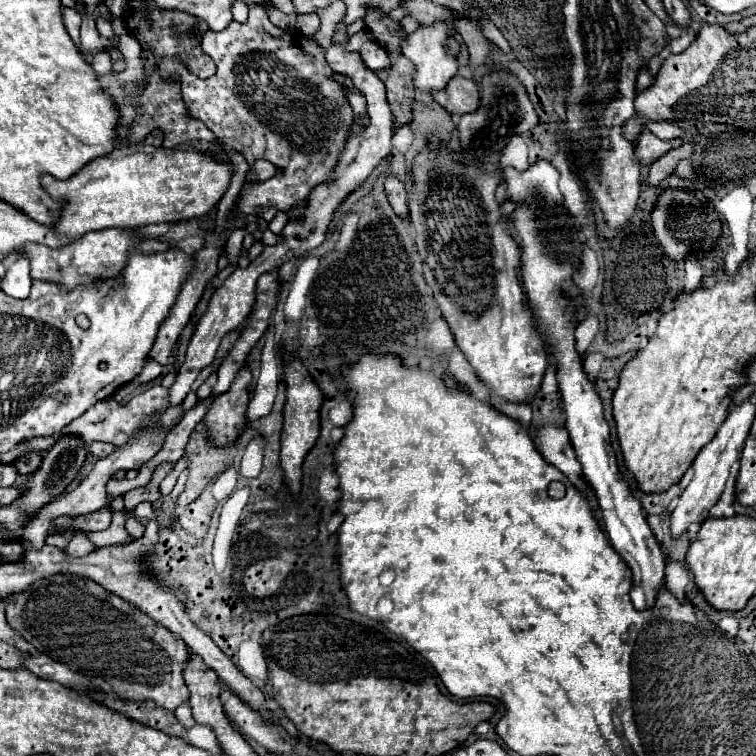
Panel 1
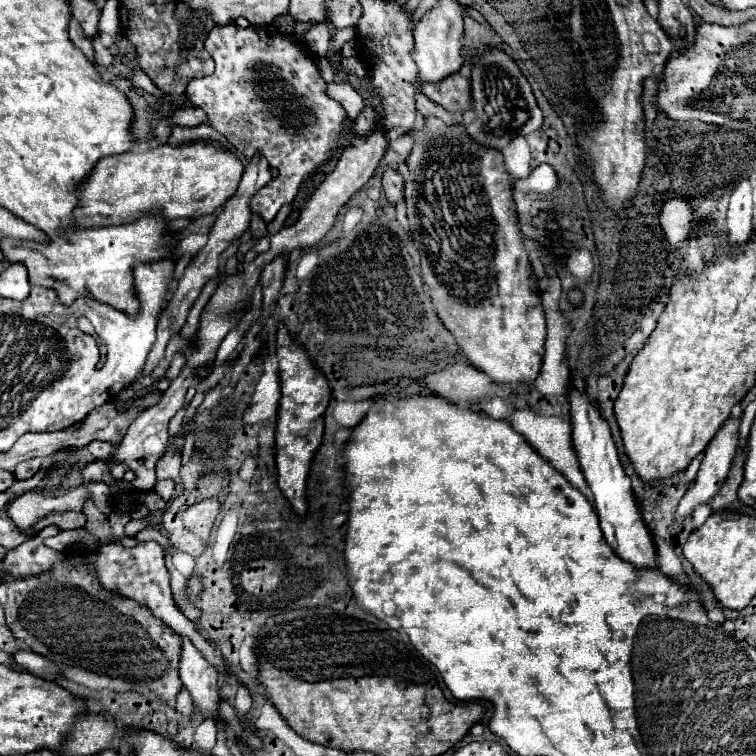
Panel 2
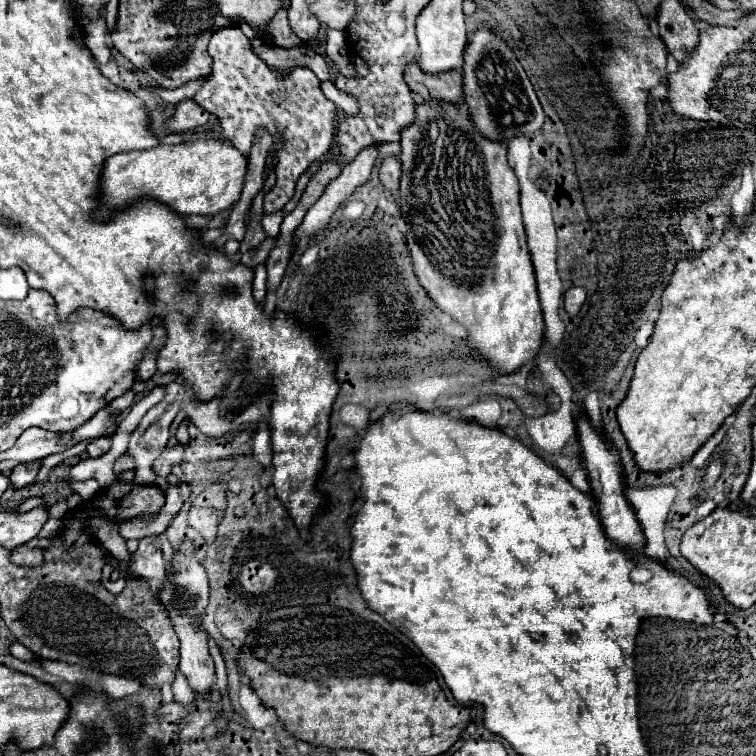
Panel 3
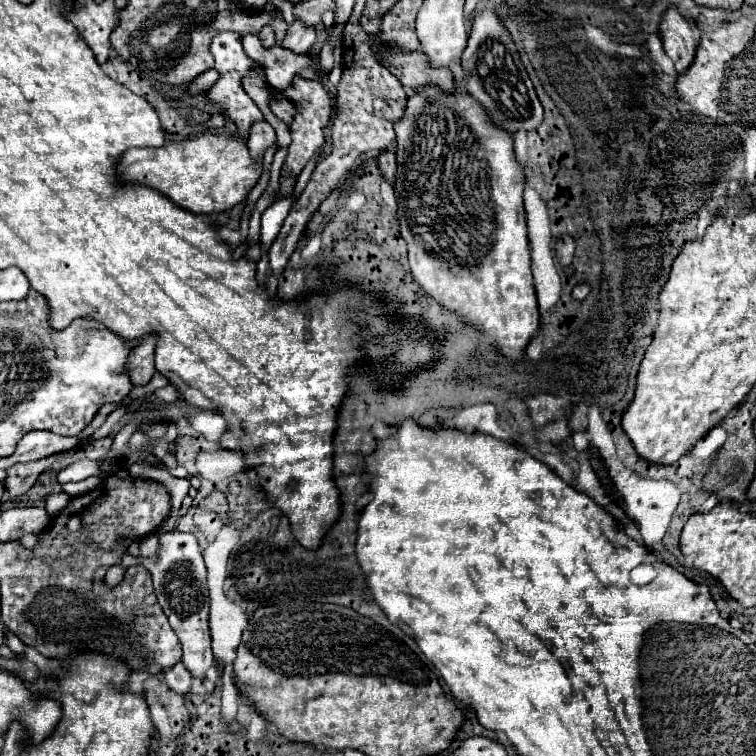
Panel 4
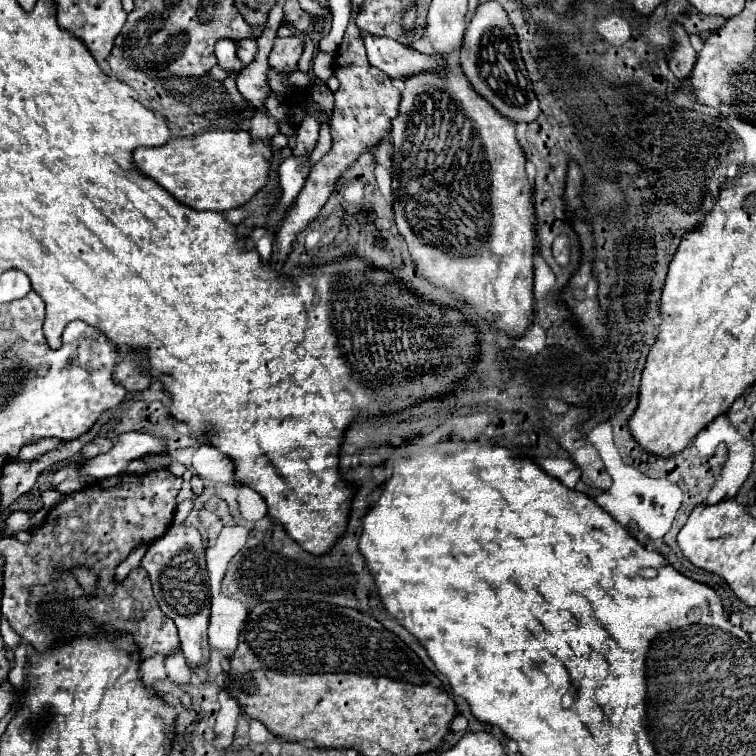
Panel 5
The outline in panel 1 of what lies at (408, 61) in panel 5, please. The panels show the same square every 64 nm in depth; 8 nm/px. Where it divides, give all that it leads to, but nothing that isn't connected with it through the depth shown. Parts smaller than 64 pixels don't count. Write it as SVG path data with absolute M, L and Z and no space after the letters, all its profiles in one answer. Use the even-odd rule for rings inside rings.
M454 76L444 90L434 92L434 100L446 108L452 114L468 114L476 112L480 104L480 88L474 84L474 80Z

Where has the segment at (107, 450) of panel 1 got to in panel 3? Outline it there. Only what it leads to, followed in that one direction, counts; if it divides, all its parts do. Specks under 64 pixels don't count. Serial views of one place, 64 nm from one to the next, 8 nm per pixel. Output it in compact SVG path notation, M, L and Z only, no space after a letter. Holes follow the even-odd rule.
M96 438L96 440L92 440L92 442L88 444L88 448L86 448L88 456L92 456L92 458L102 456L102 454L106 454L108 450L110 450L110 438Z

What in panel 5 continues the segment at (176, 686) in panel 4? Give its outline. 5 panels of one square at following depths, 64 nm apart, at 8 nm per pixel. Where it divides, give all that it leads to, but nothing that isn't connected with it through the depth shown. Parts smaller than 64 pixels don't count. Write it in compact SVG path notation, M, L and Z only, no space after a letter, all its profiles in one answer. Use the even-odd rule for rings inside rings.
M178 652L166 660L166 676L178 684L178 686L188 686L190 684L190 666L186 664L184 656Z

